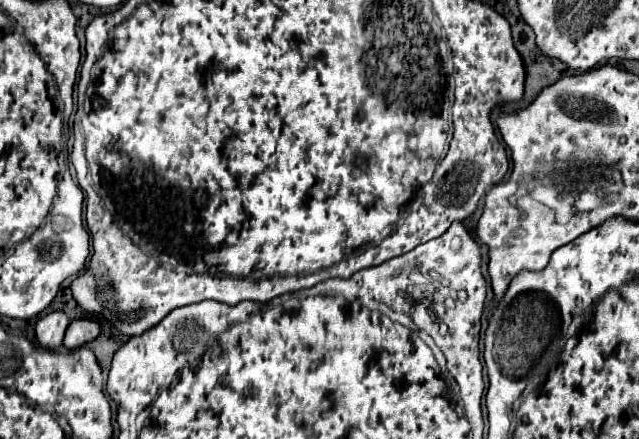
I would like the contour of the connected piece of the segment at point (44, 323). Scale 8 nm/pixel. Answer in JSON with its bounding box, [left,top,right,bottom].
[36,311,70,349]

